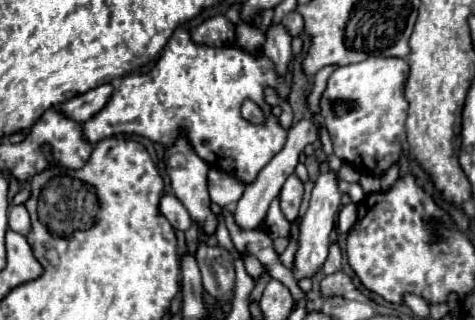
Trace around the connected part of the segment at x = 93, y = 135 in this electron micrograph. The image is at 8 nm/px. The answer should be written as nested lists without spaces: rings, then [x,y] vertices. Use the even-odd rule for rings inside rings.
[[[177,27],[155,67],[149,73],[127,75],[107,105],[83,123],[83,135],[91,143],[97,143],[119,133],[133,133],[157,141],[165,149],[185,135],[193,151],[209,167],[249,185],[287,141],[287,131],[271,113],[271,105],[265,103],[265,89],[271,87],[281,99],[287,99],[291,77],[291,63],[287,73],[279,75],[273,61],[265,57],[263,51],[249,53],[237,45],[197,45],[185,27]],[[245,99],[255,101],[265,111],[267,121],[263,125],[253,125],[241,117],[239,109]]]

